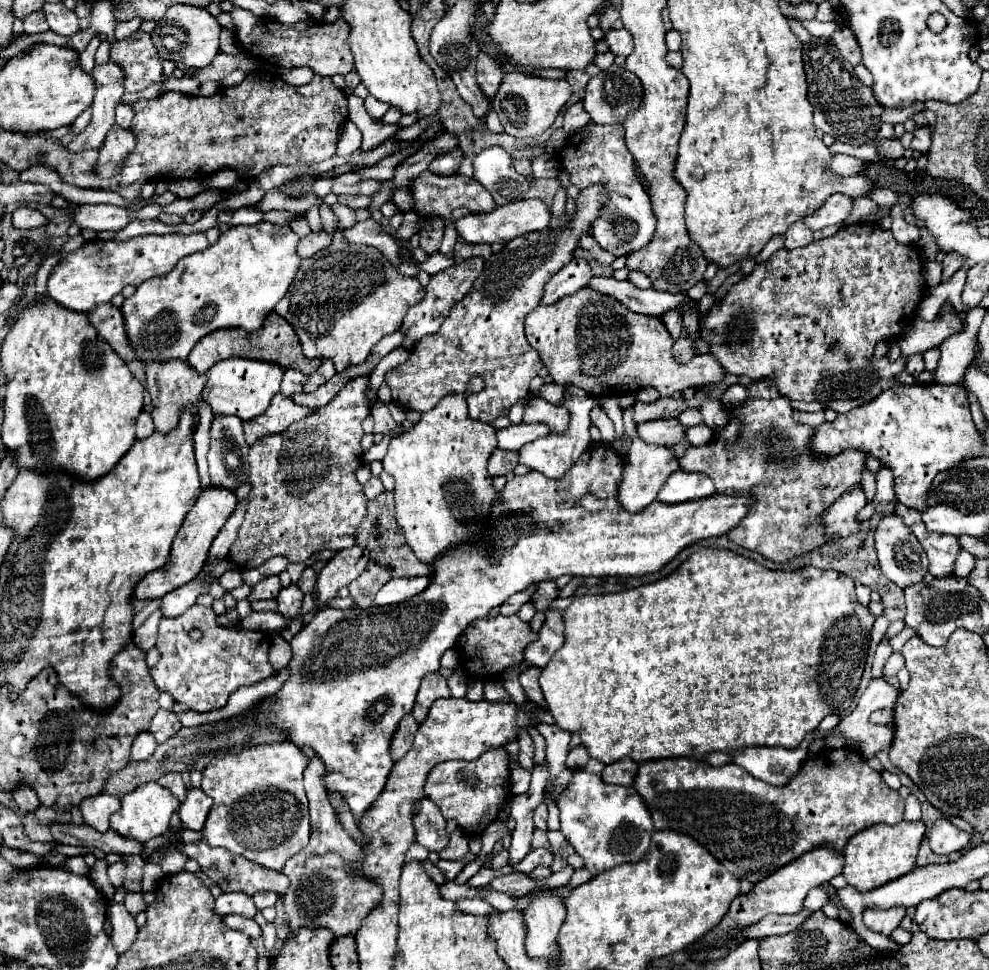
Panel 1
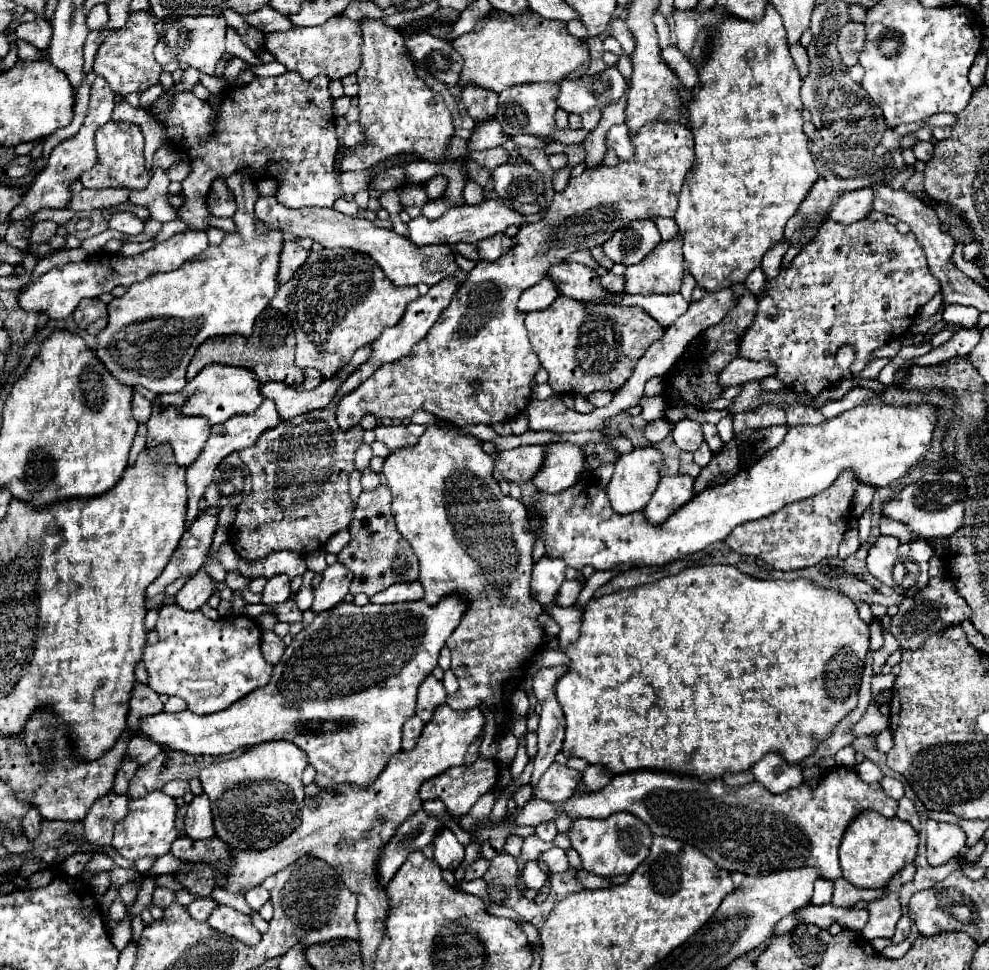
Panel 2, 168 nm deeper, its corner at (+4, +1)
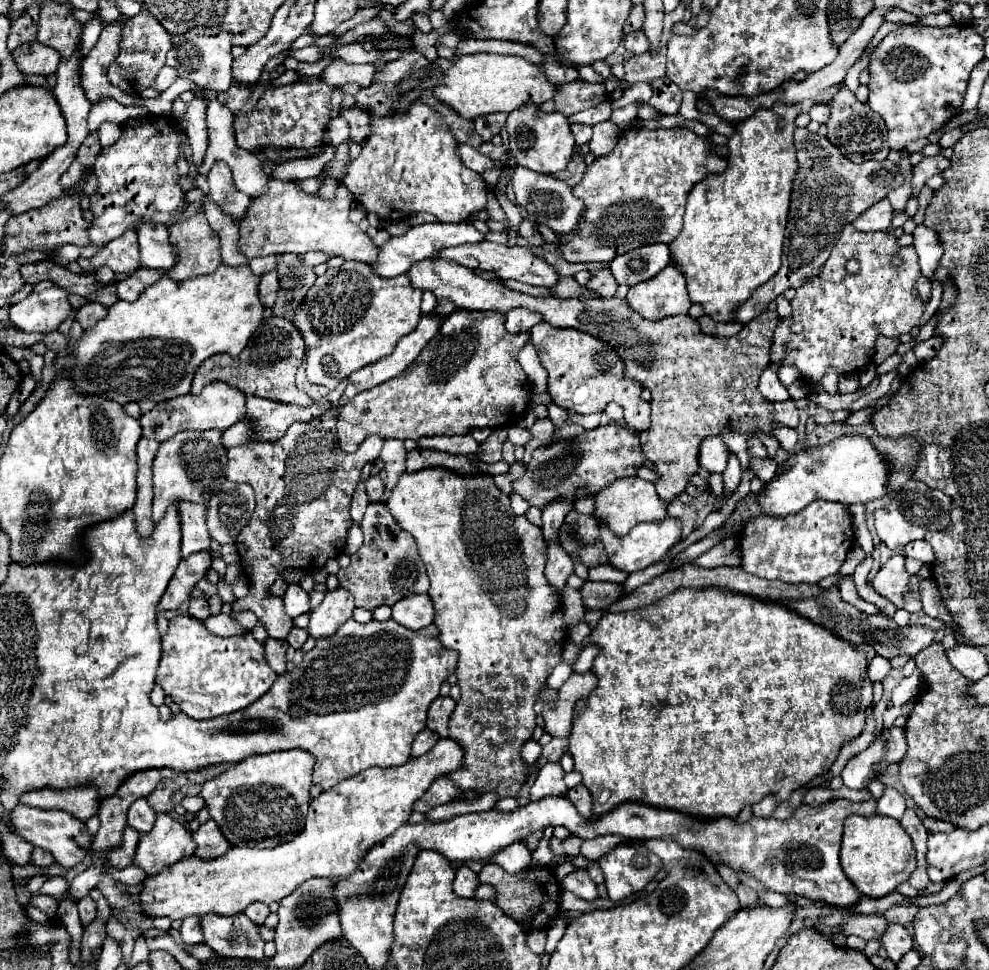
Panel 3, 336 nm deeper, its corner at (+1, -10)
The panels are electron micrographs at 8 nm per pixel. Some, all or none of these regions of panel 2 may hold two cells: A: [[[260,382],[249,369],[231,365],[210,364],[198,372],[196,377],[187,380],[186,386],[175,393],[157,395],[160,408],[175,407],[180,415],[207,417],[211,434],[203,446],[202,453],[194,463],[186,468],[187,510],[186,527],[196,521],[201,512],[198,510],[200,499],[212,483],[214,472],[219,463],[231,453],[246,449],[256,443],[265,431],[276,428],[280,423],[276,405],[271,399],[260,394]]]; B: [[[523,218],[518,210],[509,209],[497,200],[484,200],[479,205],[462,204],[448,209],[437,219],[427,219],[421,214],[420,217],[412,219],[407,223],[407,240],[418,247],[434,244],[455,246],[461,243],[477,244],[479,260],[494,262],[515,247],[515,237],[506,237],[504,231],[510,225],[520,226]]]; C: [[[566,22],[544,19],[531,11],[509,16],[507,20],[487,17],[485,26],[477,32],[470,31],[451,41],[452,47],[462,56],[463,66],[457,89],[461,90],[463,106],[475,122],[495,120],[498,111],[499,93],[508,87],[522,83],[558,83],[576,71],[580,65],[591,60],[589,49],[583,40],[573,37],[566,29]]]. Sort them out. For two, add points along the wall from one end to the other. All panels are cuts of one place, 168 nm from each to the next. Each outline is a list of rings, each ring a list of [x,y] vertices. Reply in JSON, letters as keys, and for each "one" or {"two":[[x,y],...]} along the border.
{"A":{"two":[[265,398],[252,412],[232,416],[223,422],[211,426]]},"B":{"two":[[503,233],[498,232],[487,236],[476,243]]},"C":{"two":[[460,89],[465,84],[475,84],[498,94]]}}

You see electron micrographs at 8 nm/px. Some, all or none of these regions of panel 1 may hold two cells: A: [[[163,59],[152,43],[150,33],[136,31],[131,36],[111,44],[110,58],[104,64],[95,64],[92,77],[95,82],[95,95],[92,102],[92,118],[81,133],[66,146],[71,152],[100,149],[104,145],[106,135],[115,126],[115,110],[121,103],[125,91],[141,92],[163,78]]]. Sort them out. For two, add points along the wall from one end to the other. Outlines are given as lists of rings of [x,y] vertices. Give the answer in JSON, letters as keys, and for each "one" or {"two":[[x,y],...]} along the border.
{"A":{"two":[[108,59],[112,60],[122,70],[122,85],[125,90]]}}

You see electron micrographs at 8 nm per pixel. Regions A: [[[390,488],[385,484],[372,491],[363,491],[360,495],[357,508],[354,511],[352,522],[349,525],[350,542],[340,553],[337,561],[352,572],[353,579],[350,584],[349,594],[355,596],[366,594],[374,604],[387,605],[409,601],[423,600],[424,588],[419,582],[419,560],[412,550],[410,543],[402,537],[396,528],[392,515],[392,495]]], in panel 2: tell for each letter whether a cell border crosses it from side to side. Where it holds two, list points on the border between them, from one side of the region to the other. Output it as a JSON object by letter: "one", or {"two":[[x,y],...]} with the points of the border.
{"A":{"two":[[418,581],[396,582],[370,597]]}}

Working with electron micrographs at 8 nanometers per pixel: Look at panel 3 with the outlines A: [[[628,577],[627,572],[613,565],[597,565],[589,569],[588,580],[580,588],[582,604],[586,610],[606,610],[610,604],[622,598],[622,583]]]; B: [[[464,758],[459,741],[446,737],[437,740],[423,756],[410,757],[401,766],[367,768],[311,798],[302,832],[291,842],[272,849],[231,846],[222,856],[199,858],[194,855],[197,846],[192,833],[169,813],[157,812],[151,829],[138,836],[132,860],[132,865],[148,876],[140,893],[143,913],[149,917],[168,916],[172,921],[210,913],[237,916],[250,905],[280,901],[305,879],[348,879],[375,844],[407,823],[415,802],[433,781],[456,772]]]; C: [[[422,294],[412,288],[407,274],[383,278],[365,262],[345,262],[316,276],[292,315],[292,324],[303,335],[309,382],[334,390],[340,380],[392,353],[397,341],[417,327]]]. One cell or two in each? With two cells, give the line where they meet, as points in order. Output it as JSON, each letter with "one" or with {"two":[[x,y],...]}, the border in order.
{"A":{"two":[[589,581],[605,580],[621,584]]},"B":{"two":[[193,855],[185,856],[158,874],[148,876]]},"C":"one"}

